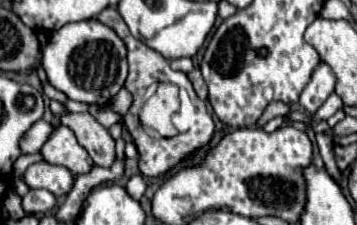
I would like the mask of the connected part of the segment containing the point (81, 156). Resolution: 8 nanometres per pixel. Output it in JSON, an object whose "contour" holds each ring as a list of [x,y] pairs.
{"contour":[[[58,126],[42,146],[40,154],[48,164],[64,166],[72,174],[86,174],[92,170],[94,162],[88,152],[76,142],[76,136],[70,128]]]}

